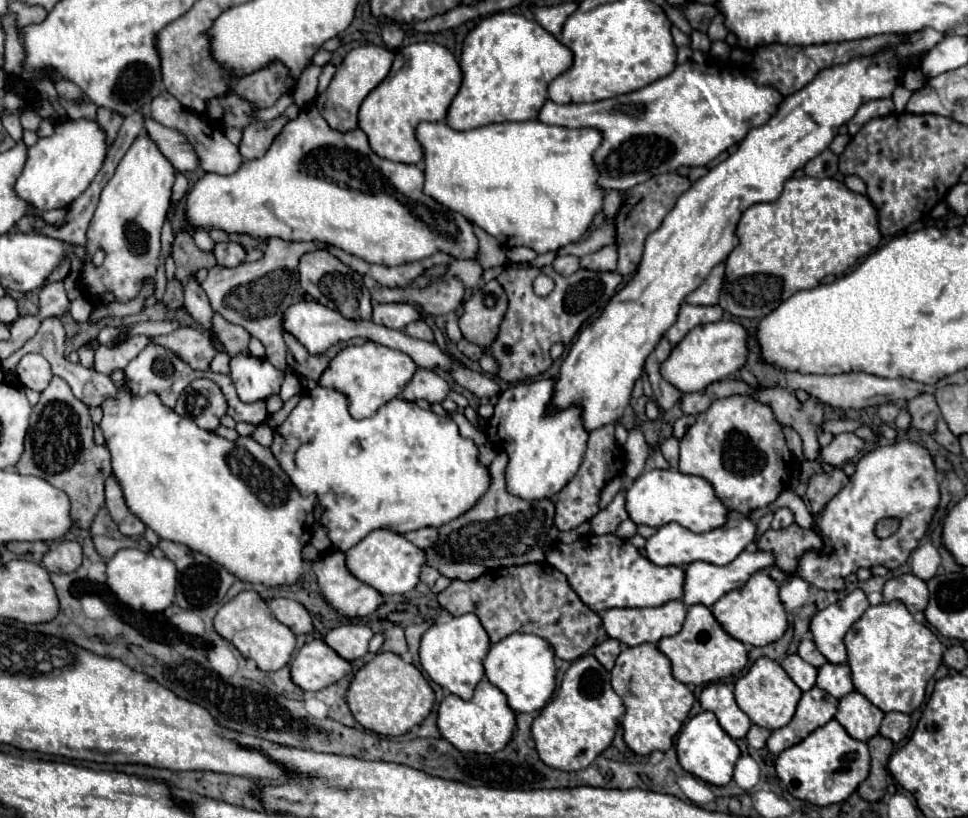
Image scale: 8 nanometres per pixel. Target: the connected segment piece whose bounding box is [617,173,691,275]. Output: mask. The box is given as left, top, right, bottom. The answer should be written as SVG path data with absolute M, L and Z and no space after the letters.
M665 173L625 191L625 203L617 213L617 247L619 247L617 271L621 275L631 275L637 269L641 255L643 255L645 237L661 225L661 221L673 209L679 195L685 193L689 187L691 183L687 177L681 177L677 173Z

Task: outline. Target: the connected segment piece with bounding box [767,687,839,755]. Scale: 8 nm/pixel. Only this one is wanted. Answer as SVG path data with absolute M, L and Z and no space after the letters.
M813 687L811 691L803 693L803 697L797 705L795 717L791 719L789 725L785 725L781 729L775 729L771 733L771 737L767 741L767 749L773 755L779 755L785 749L797 745L811 731L815 731L817 727L831 721L837 713L837 705L839 705L839 701L819 687Z

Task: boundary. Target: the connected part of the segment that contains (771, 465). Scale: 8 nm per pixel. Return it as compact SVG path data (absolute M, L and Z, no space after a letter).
M731 395L713 401L707 411L697 415L697 421L681 439L679 471L707 479L715 487L717 497L743 517L771 505L785 491L789 469L791 453L783 429L773 411L753 395Z

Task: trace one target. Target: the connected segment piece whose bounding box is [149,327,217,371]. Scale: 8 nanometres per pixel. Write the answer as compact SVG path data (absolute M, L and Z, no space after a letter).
M181 327L181 329L175 329L169 335L149 337L149 339L151 339L151 343L157 343L157 345L171 349L189 367L199 369L199 371L209 369L209 361L217 353L217 351L213 351L209 335L205 335L203 331L193 329L193 327Z

